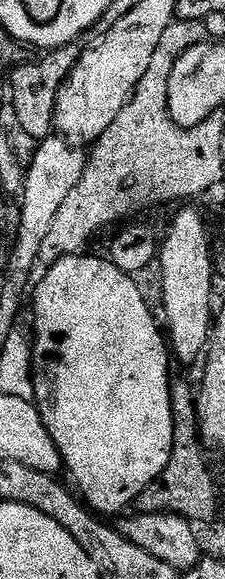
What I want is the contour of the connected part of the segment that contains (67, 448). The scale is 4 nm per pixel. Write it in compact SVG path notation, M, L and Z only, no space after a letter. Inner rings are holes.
M87 252L67 254L64 258L58 258L57 261L46 267L47 275L40 280L39 287L35 290L35 336L33 335L31 347L32 368L36 391L41 392L37 398L37 405L39 411L43 413L45 428L49 428L49 436L53 436L53 444L57 444L57 448L61 452L66 473L69 472L75 477L82 501L96 515L107 516L103 514L119 513L122 515L124 513L122 510L130 502L132 505L138 499L139 493L159 477L159 473L167 467L171 459L173 428L175 427L175 416L171 413L172 363L169 361L169 346L165 341L164 331L161 329L160 323L159 326L155 323L155 318L151 315L151 310L147 307L147 302L143 299L138 284L135 283L138 281L132 275L121 272L106 257L90 258L89 255L90 253Z

